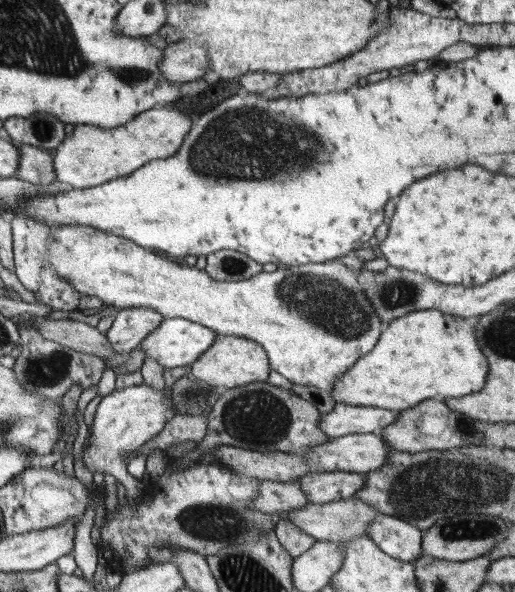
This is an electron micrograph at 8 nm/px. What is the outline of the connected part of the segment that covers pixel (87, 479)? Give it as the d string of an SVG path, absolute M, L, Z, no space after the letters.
M91 386L89 390L83 390L79 400L77 400L77 406L75 406L75 422L77 422L77 436L75 436L75 442L73 442L73 476L89 490L95 490L95 484L93 484L93 474L87 470L81 454L83 454L83 444L85 440L89 438L89 430L83 422L83 412L87 408L87 404L97 396L97 386Z

